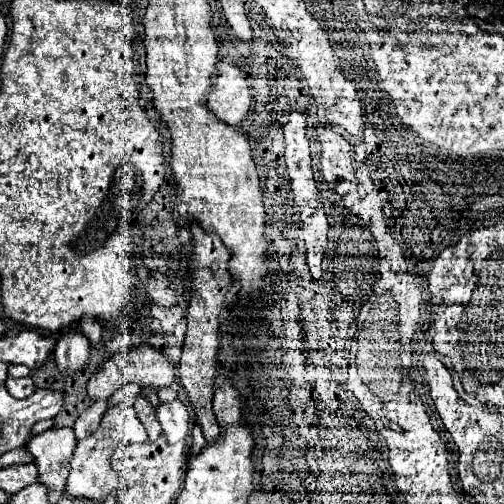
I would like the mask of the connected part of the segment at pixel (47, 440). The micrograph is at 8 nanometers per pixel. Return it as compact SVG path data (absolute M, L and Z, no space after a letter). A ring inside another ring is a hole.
M68 427L48 429L28 443L28 451L36 459L40 479L44 479L47 496L64 494L64 483L68 479L74 447L74 431Z

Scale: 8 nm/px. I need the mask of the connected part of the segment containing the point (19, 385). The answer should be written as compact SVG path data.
M8 377L6 379L6 389L10 391L12 397L24 399L24 397L34 393L34 383L32 383L30 377L18 377L18 379L16 377Z

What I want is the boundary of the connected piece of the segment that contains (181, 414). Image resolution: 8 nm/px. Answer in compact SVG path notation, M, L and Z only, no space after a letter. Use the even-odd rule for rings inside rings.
M180 401L158 405L156 419L160 421L162 433L166 435L168 443L178 443L178 441L186 439L190 417L188 417L186 407Z

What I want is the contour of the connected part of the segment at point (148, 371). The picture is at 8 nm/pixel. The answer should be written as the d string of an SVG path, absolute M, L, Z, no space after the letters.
M140 347L140 349L124 351L124 353L118 353L114 357L110 357L98 369L98 373L90 377L86 393L88 393L90 401L100 401L100 399L110 399L126 383L138 383L142 389L160 391L160 389L168 387L172 381L174 381L174 367L172 367L172 363L162 353L158 353L156 349L152 349L152 347Z

